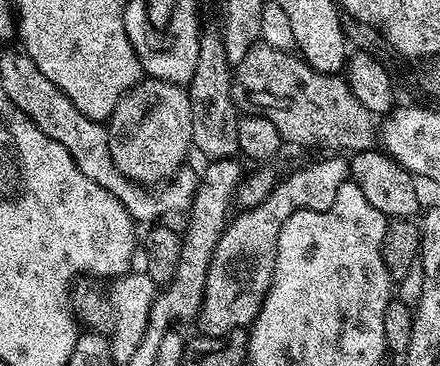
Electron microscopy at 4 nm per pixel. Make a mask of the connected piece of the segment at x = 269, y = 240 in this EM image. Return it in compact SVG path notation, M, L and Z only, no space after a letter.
M326 155L323 161L314 161L283 176L264 203L241 210L227 224L220 235L220 243L214 248L206 276L206 294L196 318L197 332L201 336L227 337L232 331L253 325L274 282L278 240L284 223L301 209L321 211L332 207L332 203L336 203L336 191L349 180L349 160L342 155Z

